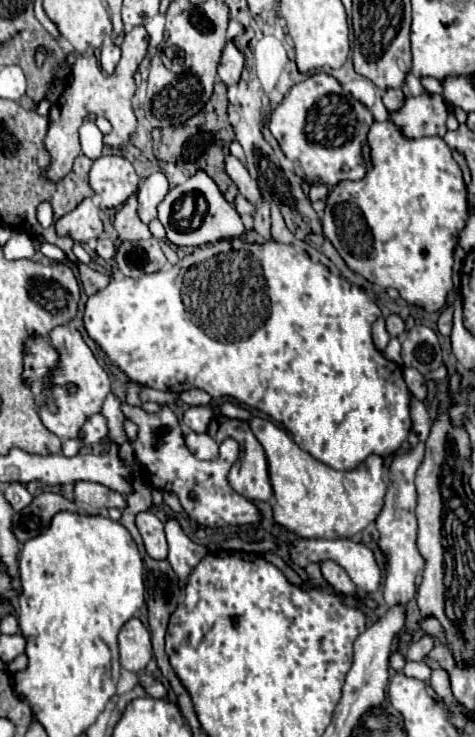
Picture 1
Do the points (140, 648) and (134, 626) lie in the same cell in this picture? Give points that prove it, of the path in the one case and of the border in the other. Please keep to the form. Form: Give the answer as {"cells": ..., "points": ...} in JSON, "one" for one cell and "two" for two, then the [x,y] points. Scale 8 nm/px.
{"cells":"one","points":[[137,637]]}

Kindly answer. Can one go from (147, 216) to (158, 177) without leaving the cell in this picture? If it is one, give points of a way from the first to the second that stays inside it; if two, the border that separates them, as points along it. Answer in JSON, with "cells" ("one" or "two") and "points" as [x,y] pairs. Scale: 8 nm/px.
{"cells":"one","points":[[152,197]]}

